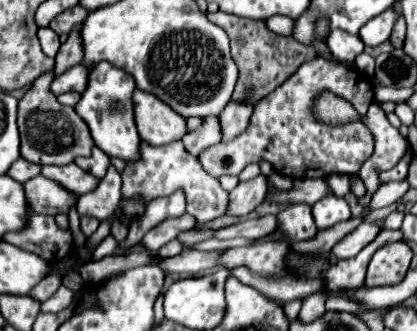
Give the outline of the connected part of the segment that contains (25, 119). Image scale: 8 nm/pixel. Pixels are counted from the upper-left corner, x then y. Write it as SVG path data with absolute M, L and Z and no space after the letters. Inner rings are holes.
M54 71L42 73L26 95L18 103L18 129L20 129L20 153L30 163L38 165L68 165L76 157L88 157L92 153L94 141L90 137L88 125L76 115L72 107L64 107L58 99L48 93L50 83L54 79Z

